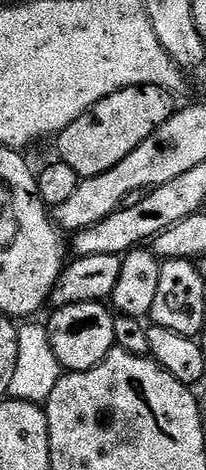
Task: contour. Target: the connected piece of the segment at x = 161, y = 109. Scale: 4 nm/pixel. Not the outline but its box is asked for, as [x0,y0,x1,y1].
[54,86,176,180]

